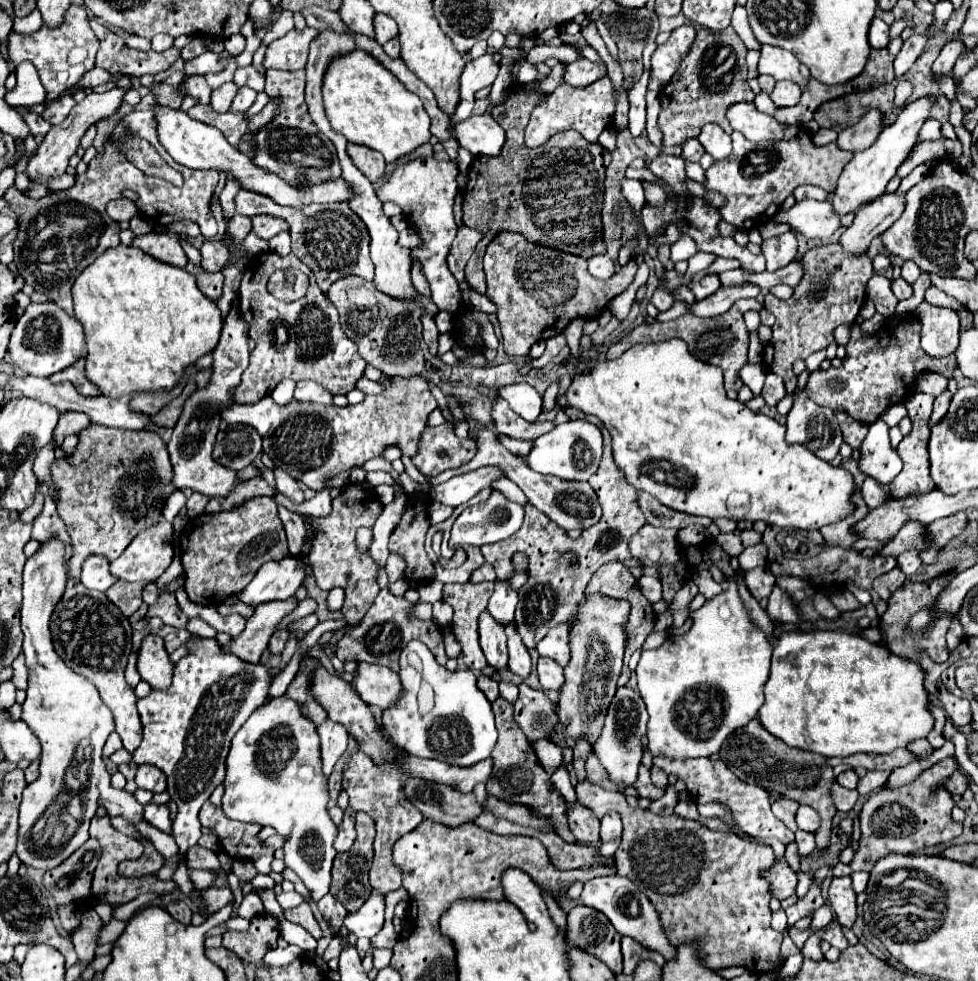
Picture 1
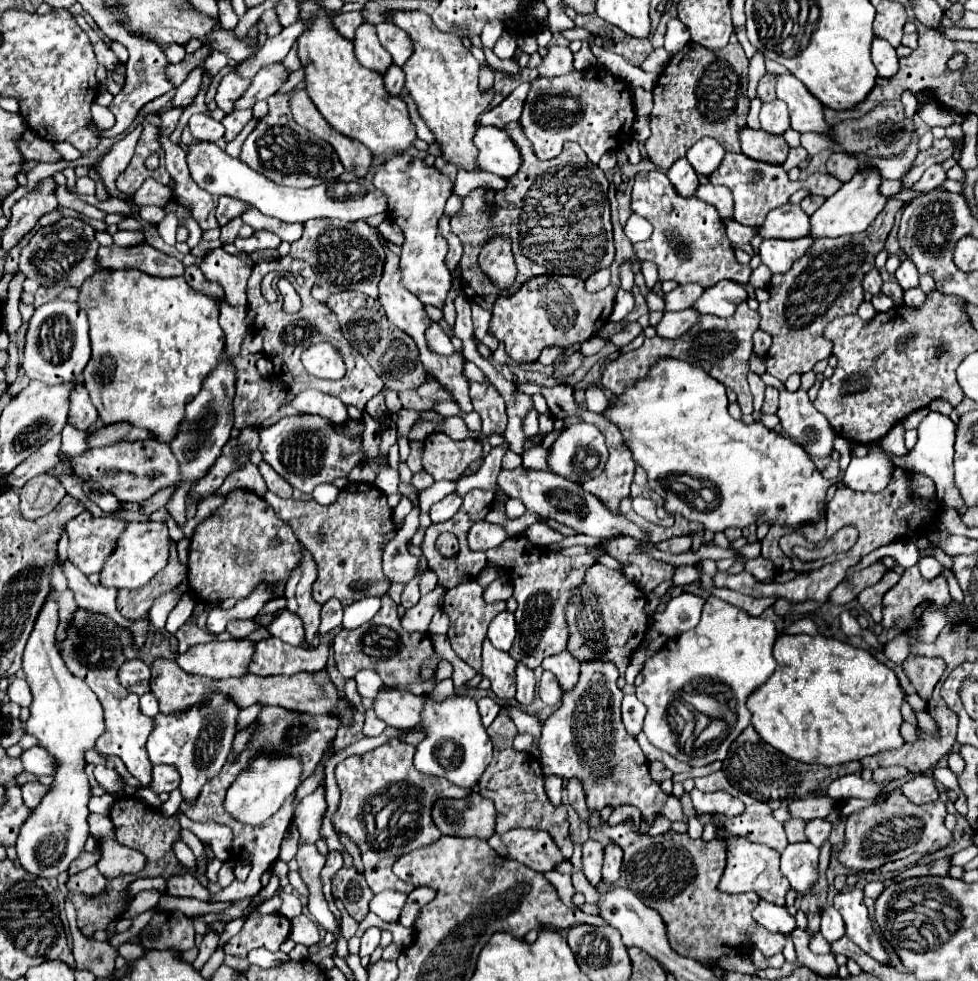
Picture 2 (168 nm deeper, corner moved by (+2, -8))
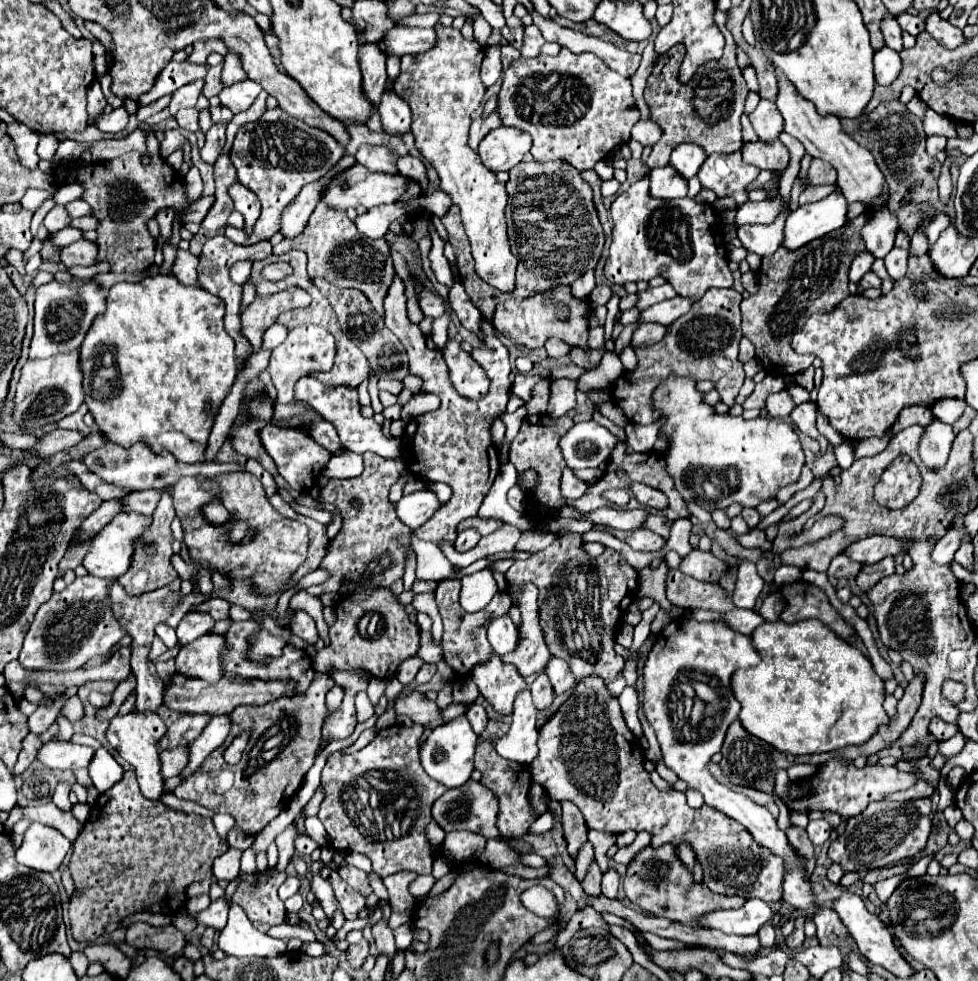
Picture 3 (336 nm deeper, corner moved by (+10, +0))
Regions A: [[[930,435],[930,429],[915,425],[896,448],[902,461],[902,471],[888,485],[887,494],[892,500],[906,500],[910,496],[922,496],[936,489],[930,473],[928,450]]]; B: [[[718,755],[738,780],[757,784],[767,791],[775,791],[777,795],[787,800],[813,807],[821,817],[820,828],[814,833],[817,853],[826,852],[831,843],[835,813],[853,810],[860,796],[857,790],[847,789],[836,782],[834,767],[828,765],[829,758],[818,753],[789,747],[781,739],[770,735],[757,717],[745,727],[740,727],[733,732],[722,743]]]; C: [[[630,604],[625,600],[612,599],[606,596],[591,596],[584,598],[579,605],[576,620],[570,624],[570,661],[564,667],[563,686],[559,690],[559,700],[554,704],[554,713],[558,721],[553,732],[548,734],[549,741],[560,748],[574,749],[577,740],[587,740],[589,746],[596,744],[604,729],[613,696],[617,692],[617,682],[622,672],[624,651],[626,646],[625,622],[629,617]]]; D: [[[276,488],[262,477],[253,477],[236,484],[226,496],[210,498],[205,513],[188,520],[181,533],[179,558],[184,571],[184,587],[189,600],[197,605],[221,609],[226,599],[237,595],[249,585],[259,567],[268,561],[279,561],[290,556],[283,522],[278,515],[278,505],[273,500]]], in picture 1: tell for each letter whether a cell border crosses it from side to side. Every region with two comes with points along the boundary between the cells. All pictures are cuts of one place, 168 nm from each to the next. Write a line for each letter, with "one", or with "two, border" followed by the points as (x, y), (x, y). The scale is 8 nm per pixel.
A: one
B: two, border (835, 781), (831, 786), (831, 797), (837, 811)
C: one
D: two, border (271, 498), (267, 495), (253, 496), (229, 510), (205, 512)

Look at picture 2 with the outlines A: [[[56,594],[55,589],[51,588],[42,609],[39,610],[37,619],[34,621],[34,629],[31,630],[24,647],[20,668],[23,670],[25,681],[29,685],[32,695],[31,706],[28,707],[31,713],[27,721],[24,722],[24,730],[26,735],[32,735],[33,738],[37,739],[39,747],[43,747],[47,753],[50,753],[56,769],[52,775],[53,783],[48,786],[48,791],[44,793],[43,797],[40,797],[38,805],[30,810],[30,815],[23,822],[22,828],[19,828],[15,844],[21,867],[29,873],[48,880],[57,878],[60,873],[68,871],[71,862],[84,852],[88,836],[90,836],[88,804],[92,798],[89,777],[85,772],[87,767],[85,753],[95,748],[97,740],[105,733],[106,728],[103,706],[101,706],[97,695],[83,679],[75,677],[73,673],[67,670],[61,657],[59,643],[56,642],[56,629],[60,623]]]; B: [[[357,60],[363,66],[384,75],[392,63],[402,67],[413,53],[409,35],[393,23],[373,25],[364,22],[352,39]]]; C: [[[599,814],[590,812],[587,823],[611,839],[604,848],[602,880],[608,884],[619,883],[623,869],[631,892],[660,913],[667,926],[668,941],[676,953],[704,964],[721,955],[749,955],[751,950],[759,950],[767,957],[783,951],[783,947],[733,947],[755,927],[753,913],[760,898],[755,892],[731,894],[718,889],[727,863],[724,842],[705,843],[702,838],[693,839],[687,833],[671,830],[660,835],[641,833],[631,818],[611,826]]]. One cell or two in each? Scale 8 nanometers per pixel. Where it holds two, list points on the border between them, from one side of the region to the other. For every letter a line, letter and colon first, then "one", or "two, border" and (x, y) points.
A: one
B: two, border (376, 26), (375, 31), (378, 41), (389, 53), (392, 62)
C: two, border (611, 840), (622, 851), (622, 868)

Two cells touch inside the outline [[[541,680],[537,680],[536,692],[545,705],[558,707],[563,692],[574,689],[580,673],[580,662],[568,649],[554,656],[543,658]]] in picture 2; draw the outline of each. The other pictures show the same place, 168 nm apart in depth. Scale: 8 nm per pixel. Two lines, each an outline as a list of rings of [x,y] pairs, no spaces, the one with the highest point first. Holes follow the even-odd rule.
[[[567,648],[562,653],[544,657],[540,666],[543,670],[552,673],[560,689],[564,691],[574,689],[580,673],[580,662],[568,652]]]
[[[544,670],[542,674],[541,680],[537,680],[536,692],[538,697],[545,705],[558,707],[564,690],[560,689],[560,685],[552,673]]]

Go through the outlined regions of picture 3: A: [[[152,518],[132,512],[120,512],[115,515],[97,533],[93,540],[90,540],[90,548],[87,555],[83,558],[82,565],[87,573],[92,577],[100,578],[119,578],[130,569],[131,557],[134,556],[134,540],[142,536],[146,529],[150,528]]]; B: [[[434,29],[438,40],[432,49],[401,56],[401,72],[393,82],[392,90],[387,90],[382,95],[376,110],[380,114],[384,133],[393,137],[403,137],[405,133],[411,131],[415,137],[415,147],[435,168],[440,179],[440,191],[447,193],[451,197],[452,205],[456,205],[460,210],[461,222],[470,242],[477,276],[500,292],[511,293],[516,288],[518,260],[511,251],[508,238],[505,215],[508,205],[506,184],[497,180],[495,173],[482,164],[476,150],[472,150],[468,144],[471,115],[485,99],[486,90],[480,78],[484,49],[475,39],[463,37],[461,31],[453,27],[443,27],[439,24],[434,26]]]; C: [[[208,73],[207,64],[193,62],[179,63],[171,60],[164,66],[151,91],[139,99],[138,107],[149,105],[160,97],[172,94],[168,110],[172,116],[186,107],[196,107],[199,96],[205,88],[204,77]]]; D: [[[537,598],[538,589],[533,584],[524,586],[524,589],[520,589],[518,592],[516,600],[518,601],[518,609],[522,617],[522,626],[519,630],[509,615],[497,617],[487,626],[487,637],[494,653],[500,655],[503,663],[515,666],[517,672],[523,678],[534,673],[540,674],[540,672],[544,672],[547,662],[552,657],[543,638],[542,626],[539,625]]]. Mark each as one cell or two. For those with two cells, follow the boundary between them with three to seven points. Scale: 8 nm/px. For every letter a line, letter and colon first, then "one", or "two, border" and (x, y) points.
A: one
B: two, border (391, 90), (408, 104), (411, 111), (410, 130)
C: two, border (203, 78), (192, 80), (180, 86), (172, 94)
D: two, border (519, 630), (519, 641), (515, 649), (500, 656)

